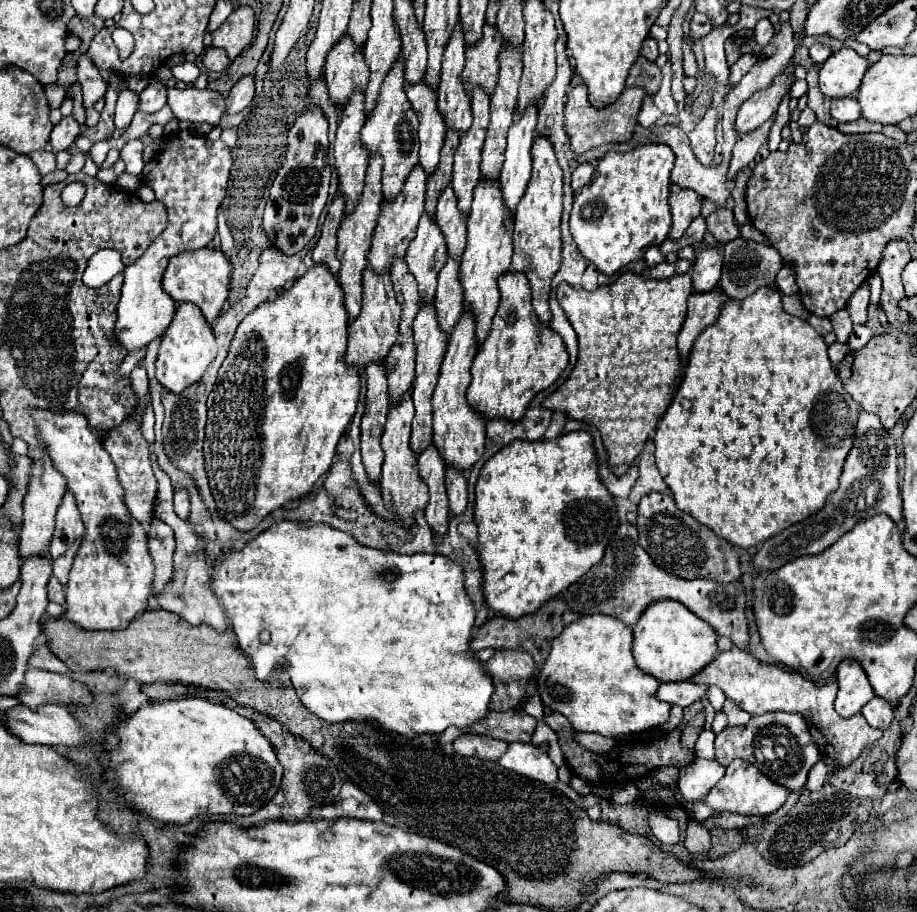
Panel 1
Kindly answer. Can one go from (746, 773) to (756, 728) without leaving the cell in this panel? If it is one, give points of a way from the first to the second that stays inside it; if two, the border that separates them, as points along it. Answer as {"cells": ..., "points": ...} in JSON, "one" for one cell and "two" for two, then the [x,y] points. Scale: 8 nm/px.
{"cells":"two","points":[[726,768],[727,765],[731,764],[731,761],[738,758],[750,761],[760,772],[767,775],[771,781],[784,785],[784,788],[792,792]]}

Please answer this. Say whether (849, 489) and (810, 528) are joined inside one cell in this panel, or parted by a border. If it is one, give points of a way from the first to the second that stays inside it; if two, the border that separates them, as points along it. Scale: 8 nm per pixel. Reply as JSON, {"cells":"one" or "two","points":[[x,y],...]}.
{"cells":"one","points":[[835,514]]}

